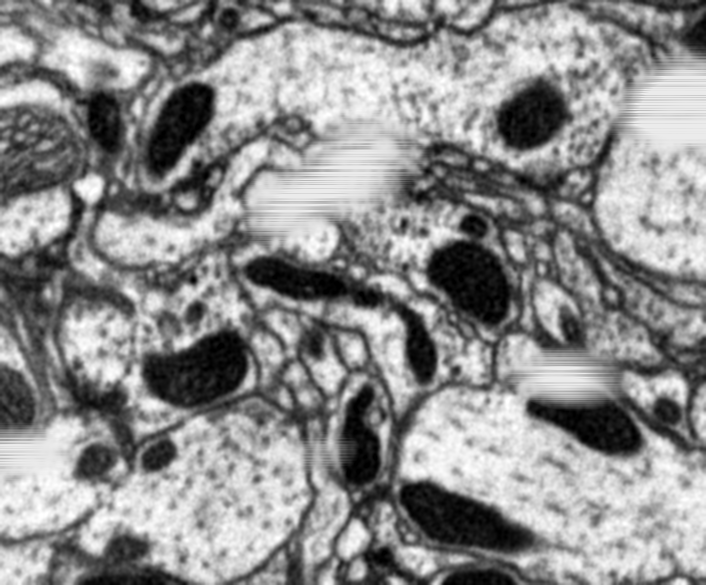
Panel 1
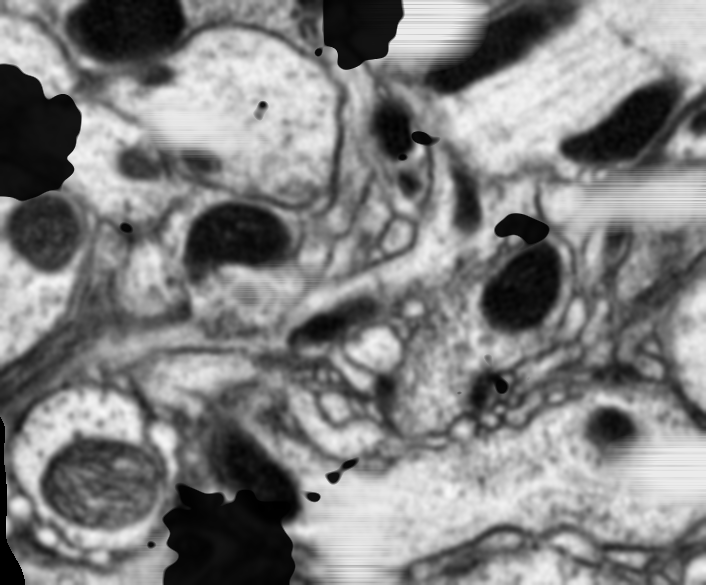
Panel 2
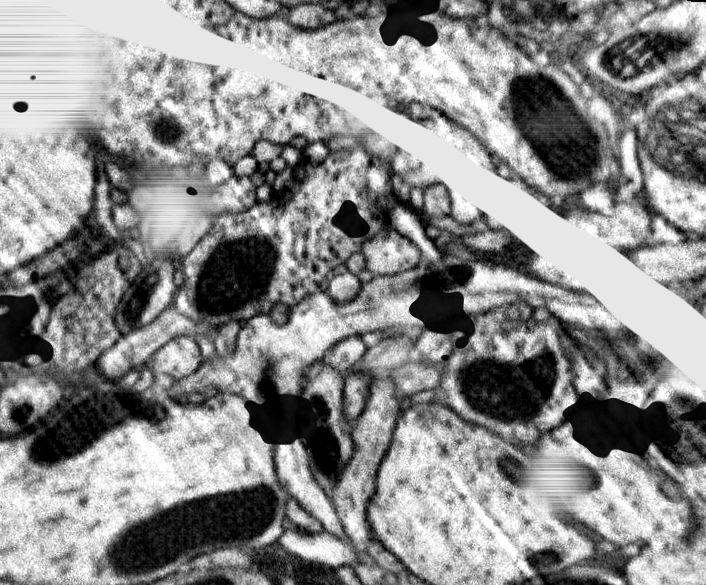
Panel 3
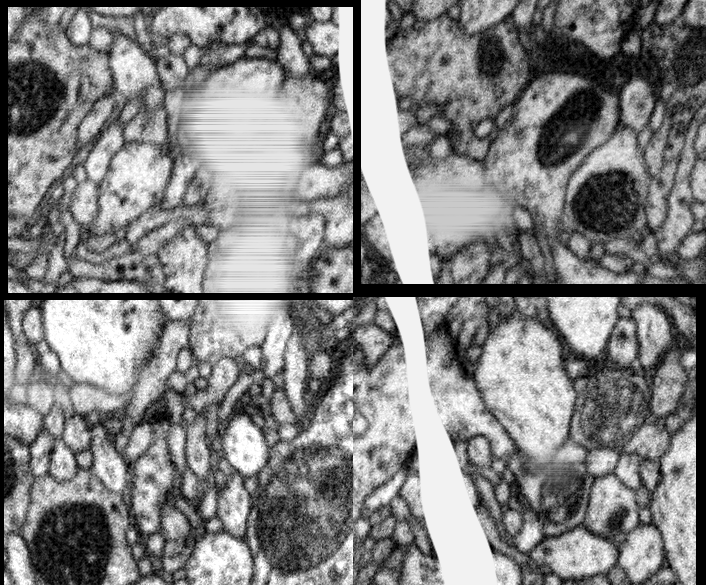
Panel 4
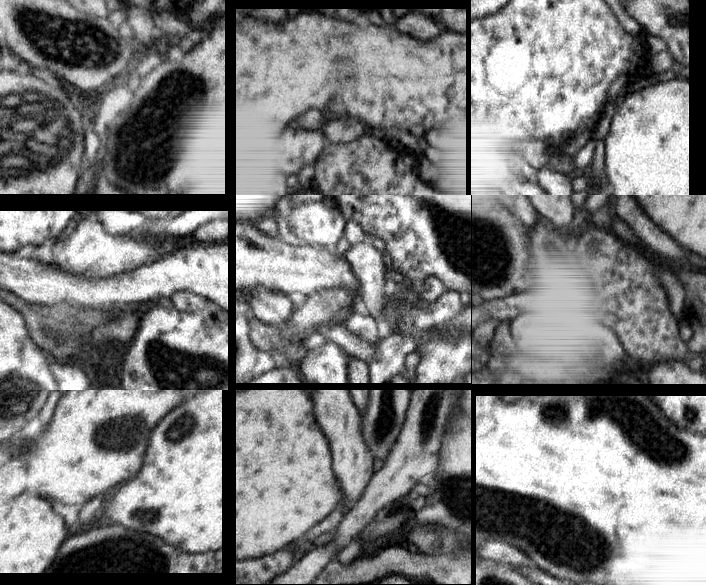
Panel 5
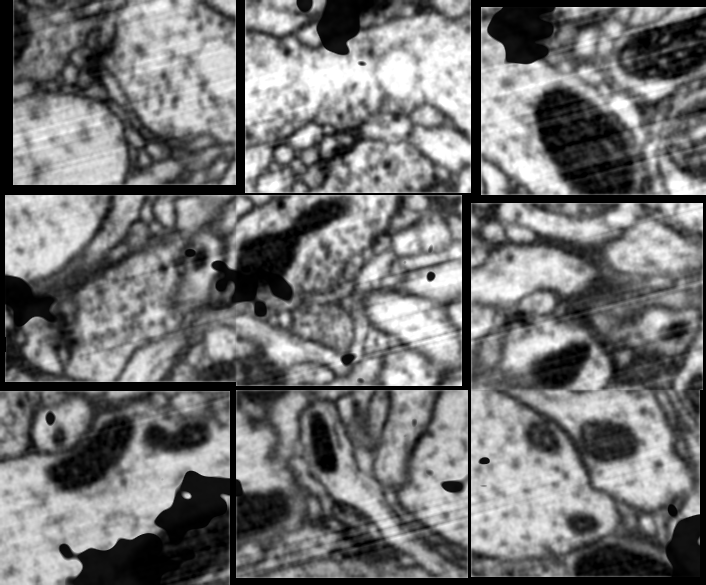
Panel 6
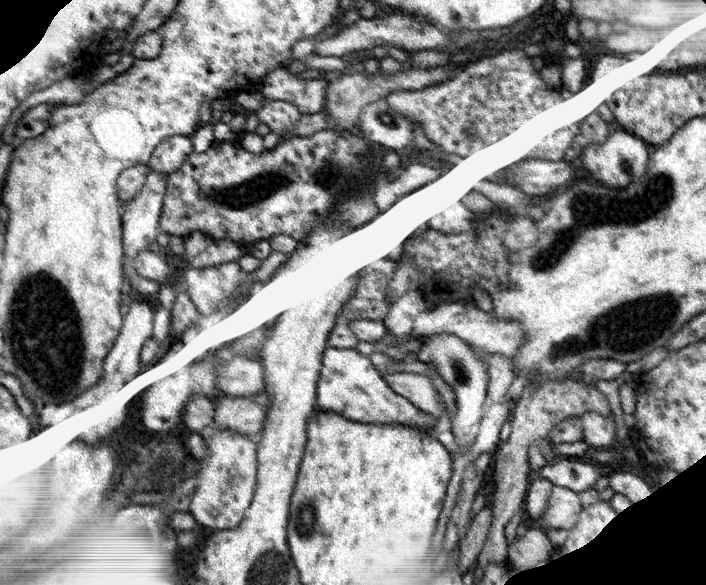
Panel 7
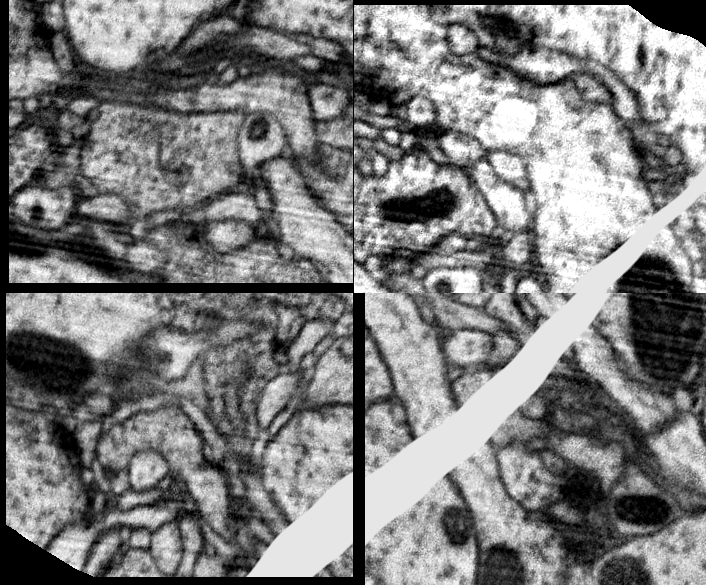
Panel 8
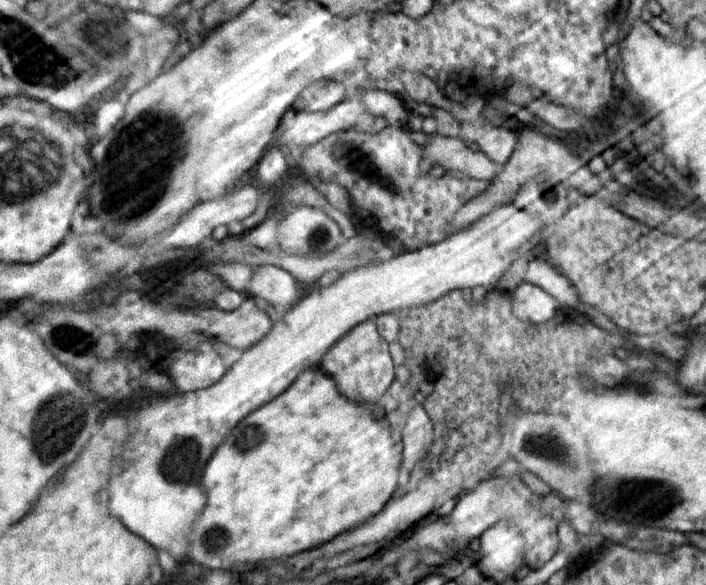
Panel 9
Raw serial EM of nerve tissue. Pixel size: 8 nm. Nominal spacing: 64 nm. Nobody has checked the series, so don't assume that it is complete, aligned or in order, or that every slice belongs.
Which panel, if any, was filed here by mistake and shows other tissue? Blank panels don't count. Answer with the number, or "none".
4

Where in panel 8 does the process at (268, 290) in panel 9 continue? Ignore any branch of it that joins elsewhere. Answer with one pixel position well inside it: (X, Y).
(469, 349)

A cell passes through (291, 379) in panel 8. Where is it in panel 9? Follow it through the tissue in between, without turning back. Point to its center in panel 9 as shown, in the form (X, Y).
(415, 446)

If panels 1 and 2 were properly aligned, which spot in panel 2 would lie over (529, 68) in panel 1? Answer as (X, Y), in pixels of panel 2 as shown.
(618, 485)

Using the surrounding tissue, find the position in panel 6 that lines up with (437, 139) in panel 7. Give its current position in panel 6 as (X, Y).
(181, 302)

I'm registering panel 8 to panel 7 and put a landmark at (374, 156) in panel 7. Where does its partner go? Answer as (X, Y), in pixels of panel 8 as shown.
(275, 176)

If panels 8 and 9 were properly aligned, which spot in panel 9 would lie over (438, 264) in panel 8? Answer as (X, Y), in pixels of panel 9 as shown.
(336, 216)

